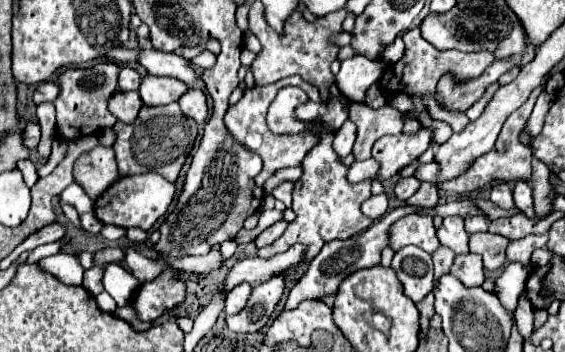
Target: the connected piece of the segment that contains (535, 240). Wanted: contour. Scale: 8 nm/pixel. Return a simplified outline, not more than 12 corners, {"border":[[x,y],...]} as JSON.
{"border":[[527,235],[507,247],[517,263],[531,267],[531,253],[545,247],[547,235]]}

